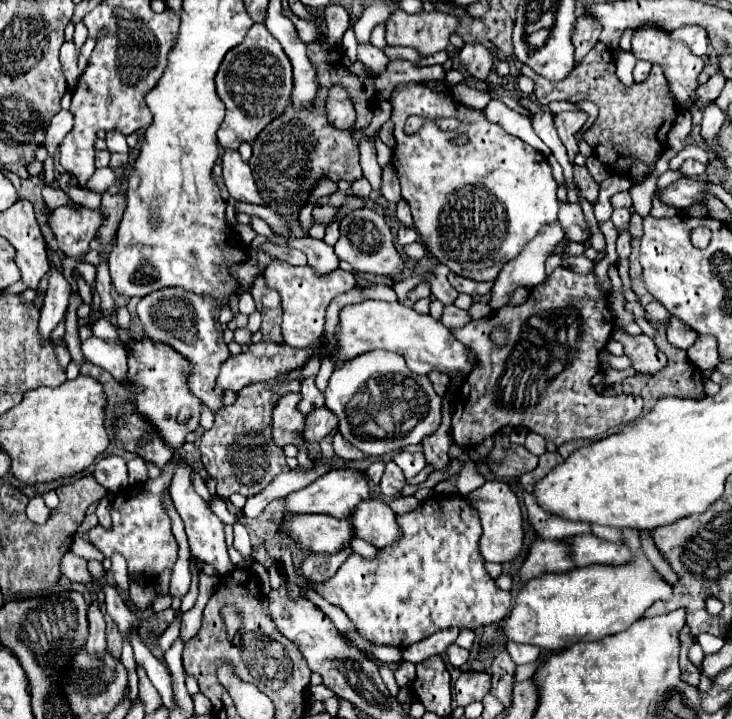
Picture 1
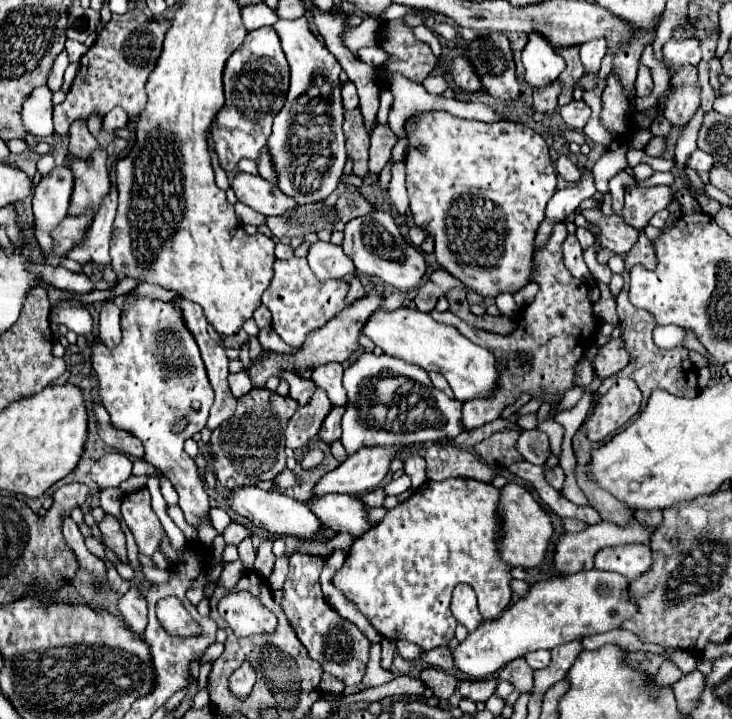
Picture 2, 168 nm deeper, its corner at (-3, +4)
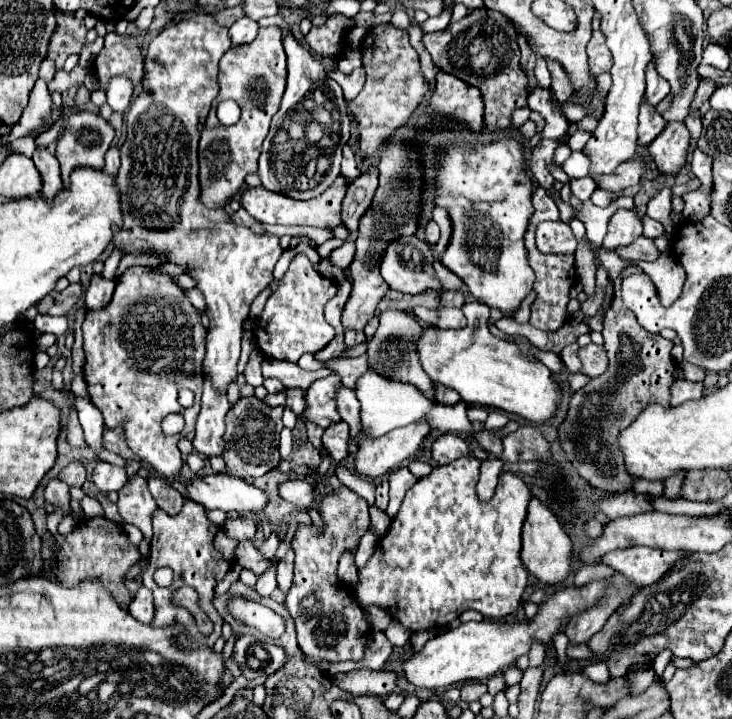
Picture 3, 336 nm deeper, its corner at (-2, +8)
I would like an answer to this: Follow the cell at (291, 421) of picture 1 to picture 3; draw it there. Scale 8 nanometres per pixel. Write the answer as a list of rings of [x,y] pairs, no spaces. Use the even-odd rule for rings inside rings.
[[[330,374],[326,378],[316,380],[310,388],[308,388],[308,408],[306,408],[306,416],[310,422],[328,428],[334,422],[340,422],[340,414],[338,414],[338,406],[336,406],[336,392],[342,388],[340,376],[338,374]]]

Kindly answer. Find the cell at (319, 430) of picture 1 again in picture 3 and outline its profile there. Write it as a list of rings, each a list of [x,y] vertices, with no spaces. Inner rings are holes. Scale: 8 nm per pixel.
[[[338,422],[338,424],[332,424],[330,428],[326,428],[324,436],[322,436],[322,442],[324,446],[328,448],[332,460],[336,460],[336,464],[340,462],[346,462],[348,458],[348,428],[346,428],[346,422]]]

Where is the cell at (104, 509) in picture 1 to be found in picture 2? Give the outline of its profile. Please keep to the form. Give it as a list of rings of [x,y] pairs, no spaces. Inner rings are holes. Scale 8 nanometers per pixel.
[[[105,514],[105,518],[99,522],[99,528],[103,532],[103,542],[109,546],[125,564],[127,564],[127,552],[125,552],[125,534],[117,522],[115,516]]]

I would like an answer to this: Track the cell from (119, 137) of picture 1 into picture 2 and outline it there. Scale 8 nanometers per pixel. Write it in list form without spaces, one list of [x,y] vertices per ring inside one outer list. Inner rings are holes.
[[[113,108],[111,112],[105,114],[103,118],[103,130],[109,132],[111,136],[117,136],[117,130],[119,128],[125,128],[127,126],[127,114],[121,110],[121,108]]]

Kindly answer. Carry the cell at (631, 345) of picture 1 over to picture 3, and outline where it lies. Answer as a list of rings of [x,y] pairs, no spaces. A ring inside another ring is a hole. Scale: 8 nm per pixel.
[[[588,344],[584,348],[578,350],[578,358],[582,362],[582,372],[590,378],[600,376],[602,372],[606,372],[608,368],[608,360],[606,360],[606,350],[602,346],[596,344]]]

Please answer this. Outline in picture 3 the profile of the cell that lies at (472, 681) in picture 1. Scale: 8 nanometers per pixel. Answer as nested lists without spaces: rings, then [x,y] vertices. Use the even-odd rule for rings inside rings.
[[[474,682],[474,684],[464,684],[462,690],[460,690],[460,700],[462,702],[474,702],[474,700],[480,700],[482,694],[486,694],[486,684],[482,682]]]

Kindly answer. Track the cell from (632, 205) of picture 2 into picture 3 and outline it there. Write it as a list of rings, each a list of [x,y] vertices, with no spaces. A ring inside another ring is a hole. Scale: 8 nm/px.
[[[618,210],[608,224],[608,234],[604,238],[604,250],[618,250],[632,244],[642,234],[642,222],[636,210]]]

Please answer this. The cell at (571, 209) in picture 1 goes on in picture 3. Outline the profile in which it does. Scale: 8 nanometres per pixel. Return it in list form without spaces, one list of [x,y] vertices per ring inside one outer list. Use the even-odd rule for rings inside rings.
[[[640,236],[638,240],[634,240],[634,244],[630,244],[626,248],[620,248],[618,254],[620,254],[620,258],[632,260],[632,262],[640,262],[640,260],[654,262],[660,256],[660,252],[654,246],[654,242],[652,240],[646,240],[644,236]]]

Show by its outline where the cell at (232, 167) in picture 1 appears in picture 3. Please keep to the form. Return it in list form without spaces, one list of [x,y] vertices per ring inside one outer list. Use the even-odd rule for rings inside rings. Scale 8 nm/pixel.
[[[340,176],[330,188],[326,188],[318,198],[312,198],[312,200],[292,200],[288,196],[282,196],[282,194],[272,194],[272,192],[266,192],[262,186],[260,188],[248,188],[244,194],[242,194],[242,208],[252,216],[256,218],[258,222],[262,224],[284,224],[284,226],[318,226],[318,228],[336,228],[342,224],[342,218],[340,218],[340,210],[342,210],[342,200],[344,200],[344,194],[348,190],[348,180],[344,176]]]

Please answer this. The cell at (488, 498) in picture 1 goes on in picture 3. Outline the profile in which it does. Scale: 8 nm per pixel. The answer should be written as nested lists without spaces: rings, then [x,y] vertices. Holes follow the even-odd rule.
[[[532,498],[530,508],[528,508],[528,516],[526,516],[526,522],[524,522],[524,528],[522,528],[522,552],[520,552],[520,558],[522,558],[524,566],[546,588],[562,584],[570,574],[572,542],[570,542],[568,534],[564,532],[564,526],[560,524],[560,520],[556,518],[556,514],[546,504],[542,504],[538,498]]]

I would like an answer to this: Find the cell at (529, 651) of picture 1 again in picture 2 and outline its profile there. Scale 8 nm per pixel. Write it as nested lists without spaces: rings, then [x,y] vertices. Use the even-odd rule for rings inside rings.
[[[537,650],[537,652],[529,652],[525,656],[525,660],[531,668],[545,668],[551,660],[551,654],[549,654],[549,650]]]

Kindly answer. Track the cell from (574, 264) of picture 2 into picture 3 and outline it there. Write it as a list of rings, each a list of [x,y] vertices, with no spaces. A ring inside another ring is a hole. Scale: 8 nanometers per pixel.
[[[540,222],[536,228],[536,248],[542,254],[574,254],[576,238],[564,222]]]

